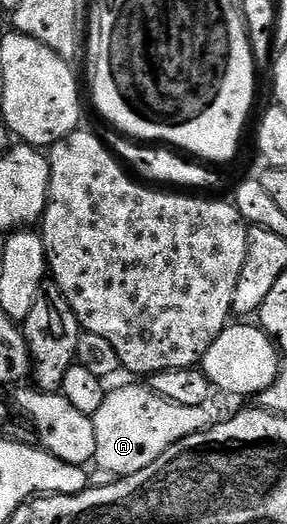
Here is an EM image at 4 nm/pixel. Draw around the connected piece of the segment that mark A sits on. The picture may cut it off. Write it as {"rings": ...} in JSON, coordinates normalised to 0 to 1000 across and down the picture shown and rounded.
{"rings":[[[436,735],[401,744],[390,740],[317,796],[331,811],[328,885],[401,910],[467,906],[526,887],[557,865],[638,834],[774,809],[819,788],[819,769],[826,758],[812,750],[763,744],[732,748],[728,767],[707,775],[645,775],[610,773],[554,758],[505,735]]]}

